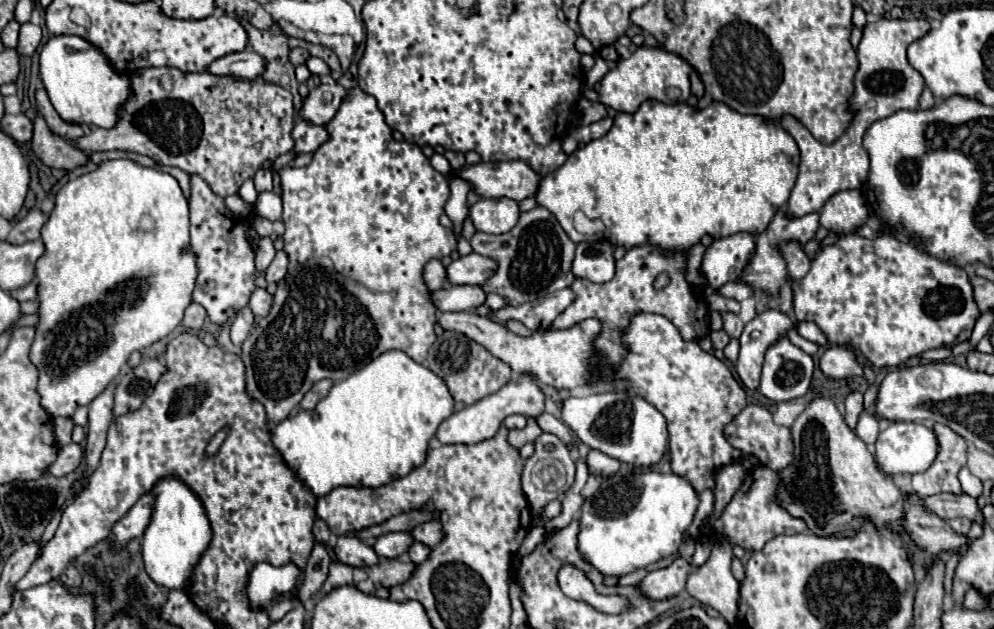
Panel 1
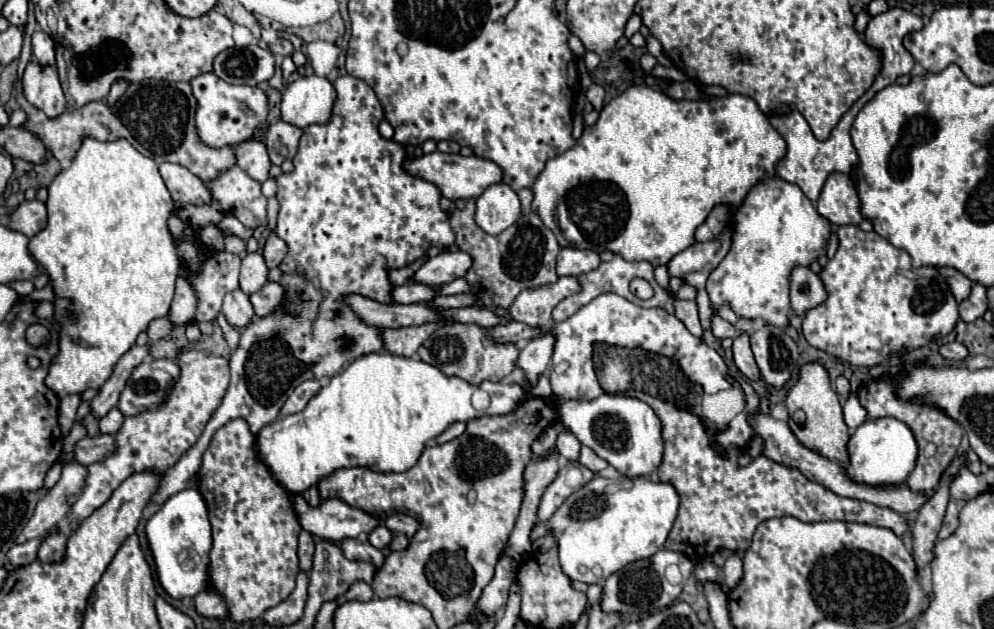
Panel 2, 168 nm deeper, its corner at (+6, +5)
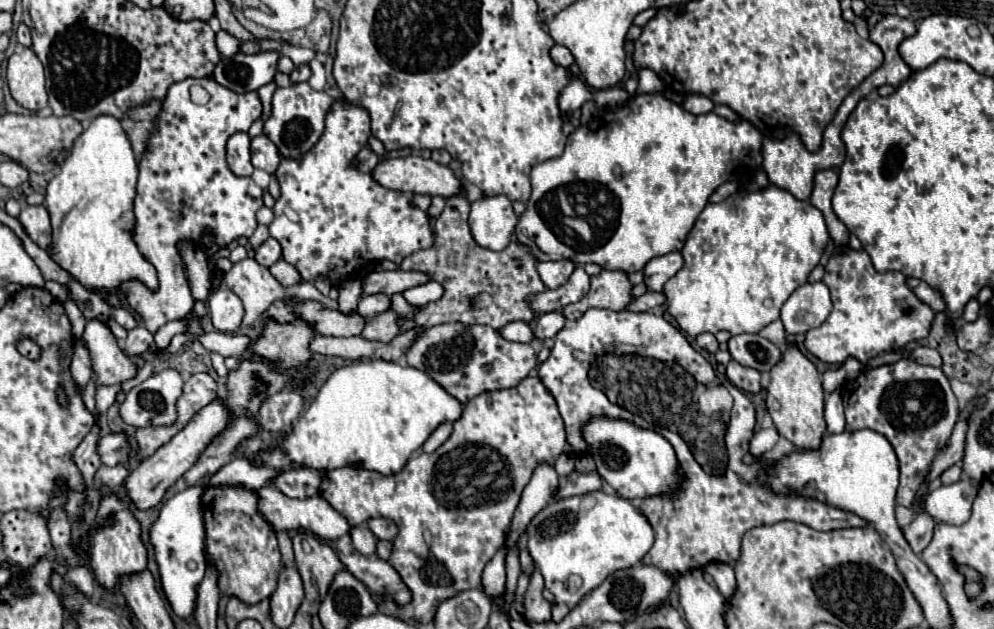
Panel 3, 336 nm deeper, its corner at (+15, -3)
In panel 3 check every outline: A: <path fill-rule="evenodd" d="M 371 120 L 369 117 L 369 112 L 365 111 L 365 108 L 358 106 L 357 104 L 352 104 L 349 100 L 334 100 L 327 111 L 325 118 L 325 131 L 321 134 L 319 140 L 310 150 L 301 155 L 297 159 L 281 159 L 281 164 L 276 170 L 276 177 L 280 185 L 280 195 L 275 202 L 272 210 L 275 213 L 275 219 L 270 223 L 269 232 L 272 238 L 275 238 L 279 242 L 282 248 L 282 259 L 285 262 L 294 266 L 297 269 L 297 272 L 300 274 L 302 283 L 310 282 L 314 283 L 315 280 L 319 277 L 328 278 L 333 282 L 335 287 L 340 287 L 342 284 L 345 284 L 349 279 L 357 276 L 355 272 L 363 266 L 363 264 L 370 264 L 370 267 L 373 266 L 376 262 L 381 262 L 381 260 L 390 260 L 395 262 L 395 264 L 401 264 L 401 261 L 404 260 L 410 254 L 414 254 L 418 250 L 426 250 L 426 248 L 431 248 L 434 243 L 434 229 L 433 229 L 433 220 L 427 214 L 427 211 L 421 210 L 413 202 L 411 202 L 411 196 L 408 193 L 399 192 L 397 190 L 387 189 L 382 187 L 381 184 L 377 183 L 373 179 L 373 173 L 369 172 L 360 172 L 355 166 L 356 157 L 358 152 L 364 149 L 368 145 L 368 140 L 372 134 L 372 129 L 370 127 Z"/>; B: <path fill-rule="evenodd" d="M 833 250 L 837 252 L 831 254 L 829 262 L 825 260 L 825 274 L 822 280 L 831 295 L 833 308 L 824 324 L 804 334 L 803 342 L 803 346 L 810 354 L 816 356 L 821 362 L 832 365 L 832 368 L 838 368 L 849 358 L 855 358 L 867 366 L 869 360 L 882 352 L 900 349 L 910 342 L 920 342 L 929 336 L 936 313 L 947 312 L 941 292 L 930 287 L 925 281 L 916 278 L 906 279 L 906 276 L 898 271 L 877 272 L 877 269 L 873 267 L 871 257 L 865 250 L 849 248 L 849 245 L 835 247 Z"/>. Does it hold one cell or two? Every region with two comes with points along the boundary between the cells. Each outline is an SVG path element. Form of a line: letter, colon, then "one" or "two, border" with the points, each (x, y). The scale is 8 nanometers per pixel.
A: one
B: two, border (906, 279), (907, 285), (936, 312)

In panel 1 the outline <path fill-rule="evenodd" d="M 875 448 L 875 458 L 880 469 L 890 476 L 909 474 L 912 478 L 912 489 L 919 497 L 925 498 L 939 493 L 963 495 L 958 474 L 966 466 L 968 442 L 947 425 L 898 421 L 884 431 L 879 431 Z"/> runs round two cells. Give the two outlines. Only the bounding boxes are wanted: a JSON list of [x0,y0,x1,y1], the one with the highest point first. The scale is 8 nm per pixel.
[[875,421,938,476],[911,423,968,498]]

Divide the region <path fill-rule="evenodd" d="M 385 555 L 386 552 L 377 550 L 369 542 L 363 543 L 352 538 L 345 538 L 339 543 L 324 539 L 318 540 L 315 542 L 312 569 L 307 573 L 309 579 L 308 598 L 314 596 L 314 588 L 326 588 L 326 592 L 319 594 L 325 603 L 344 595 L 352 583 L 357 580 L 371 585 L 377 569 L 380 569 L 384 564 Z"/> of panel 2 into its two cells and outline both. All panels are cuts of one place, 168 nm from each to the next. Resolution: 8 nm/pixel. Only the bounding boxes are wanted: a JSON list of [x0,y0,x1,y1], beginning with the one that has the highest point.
[[339,538,386,569],[307,540,377,603]]

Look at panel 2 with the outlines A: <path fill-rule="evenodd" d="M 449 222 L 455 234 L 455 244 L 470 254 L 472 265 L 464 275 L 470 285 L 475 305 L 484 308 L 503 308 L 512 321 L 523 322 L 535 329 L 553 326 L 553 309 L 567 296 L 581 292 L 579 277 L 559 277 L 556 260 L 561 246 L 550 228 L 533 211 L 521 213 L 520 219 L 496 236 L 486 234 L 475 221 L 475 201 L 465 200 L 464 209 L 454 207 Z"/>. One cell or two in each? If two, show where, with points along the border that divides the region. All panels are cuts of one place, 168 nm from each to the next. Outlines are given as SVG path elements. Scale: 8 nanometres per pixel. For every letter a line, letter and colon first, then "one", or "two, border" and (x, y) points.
A: two, border (559, 277), (553, 282), (524, 289), (514, 299), (508, 313)

